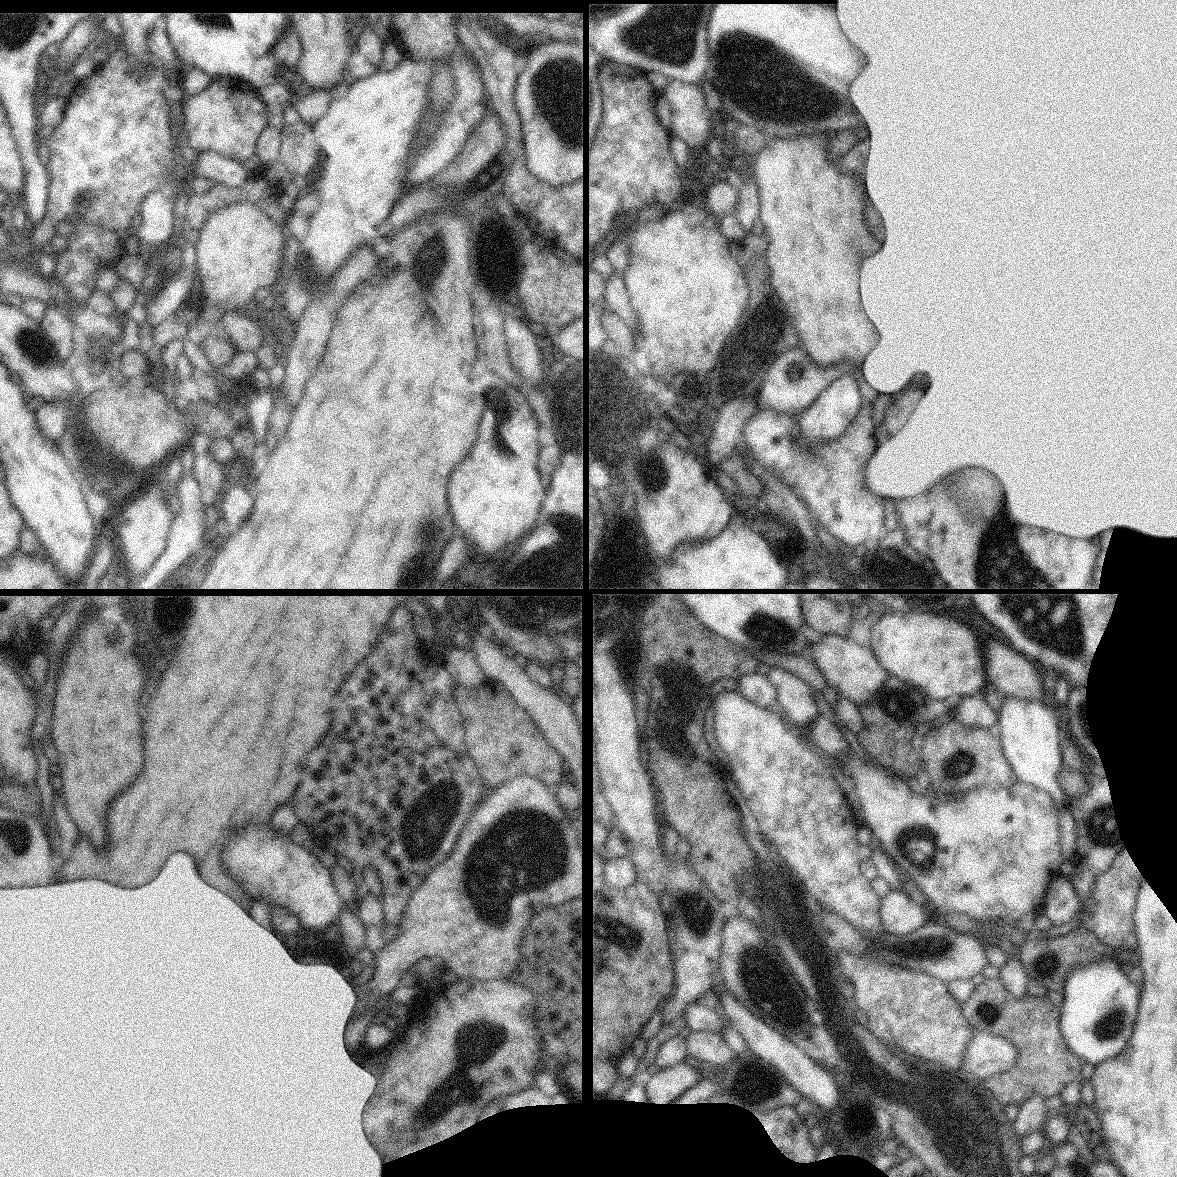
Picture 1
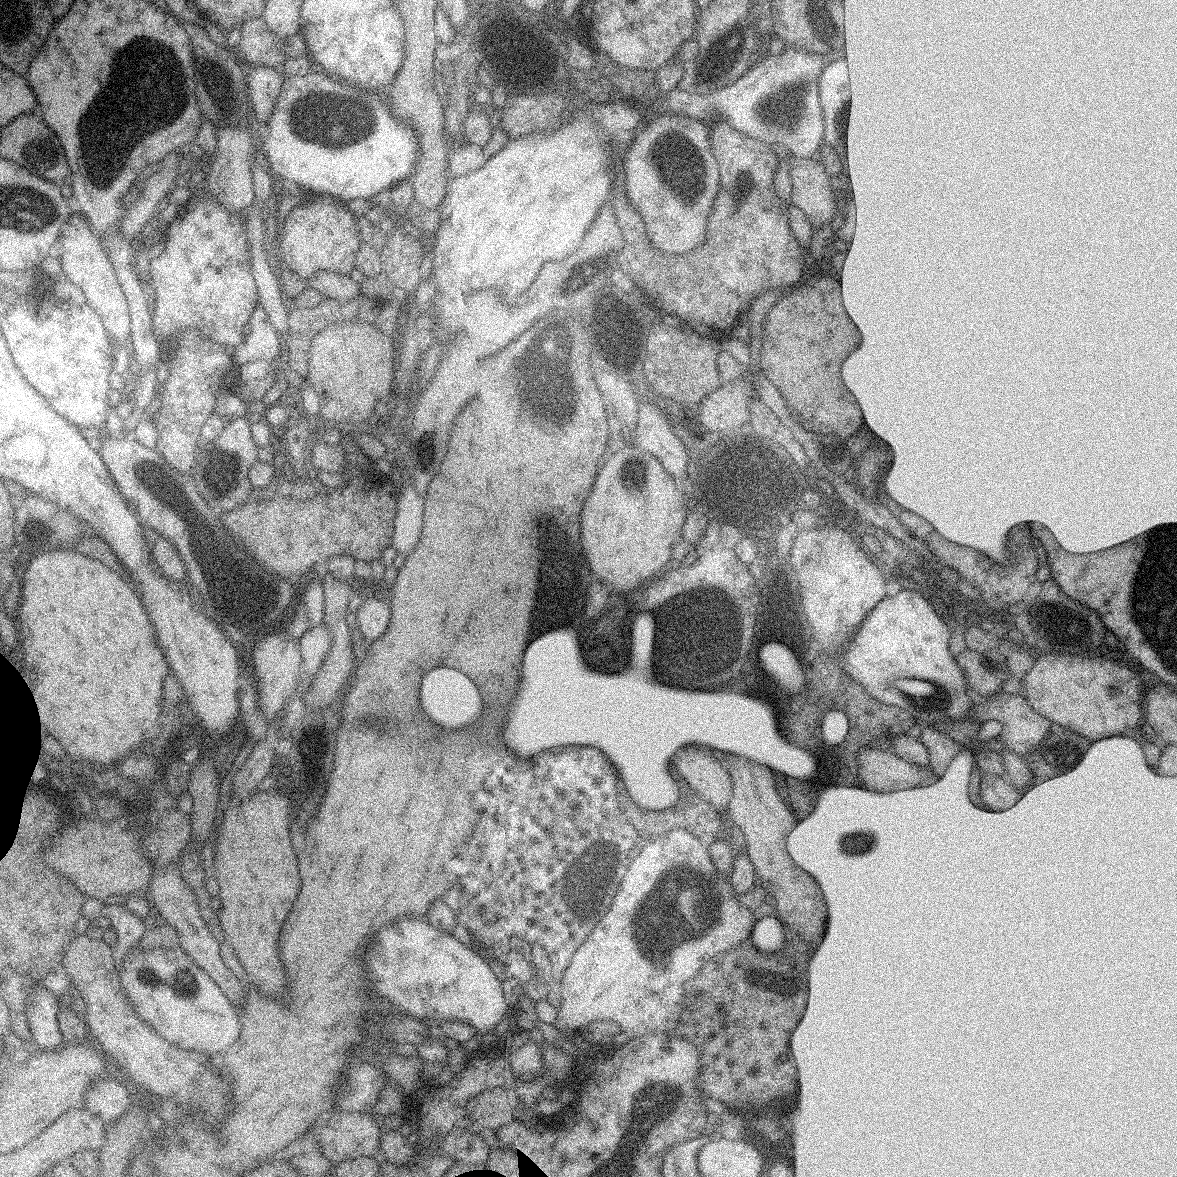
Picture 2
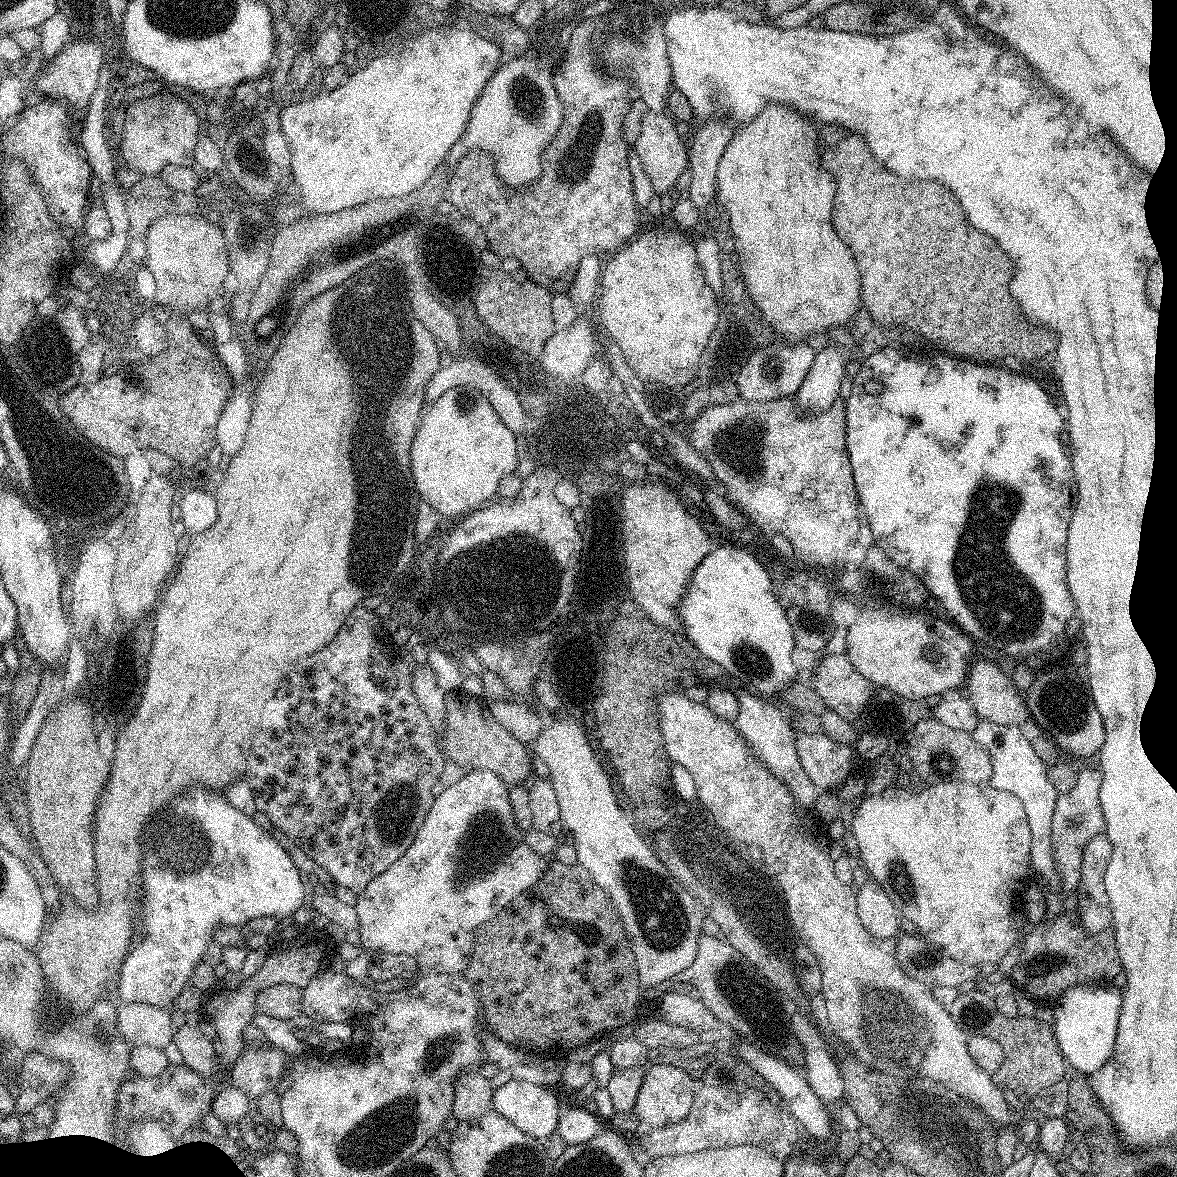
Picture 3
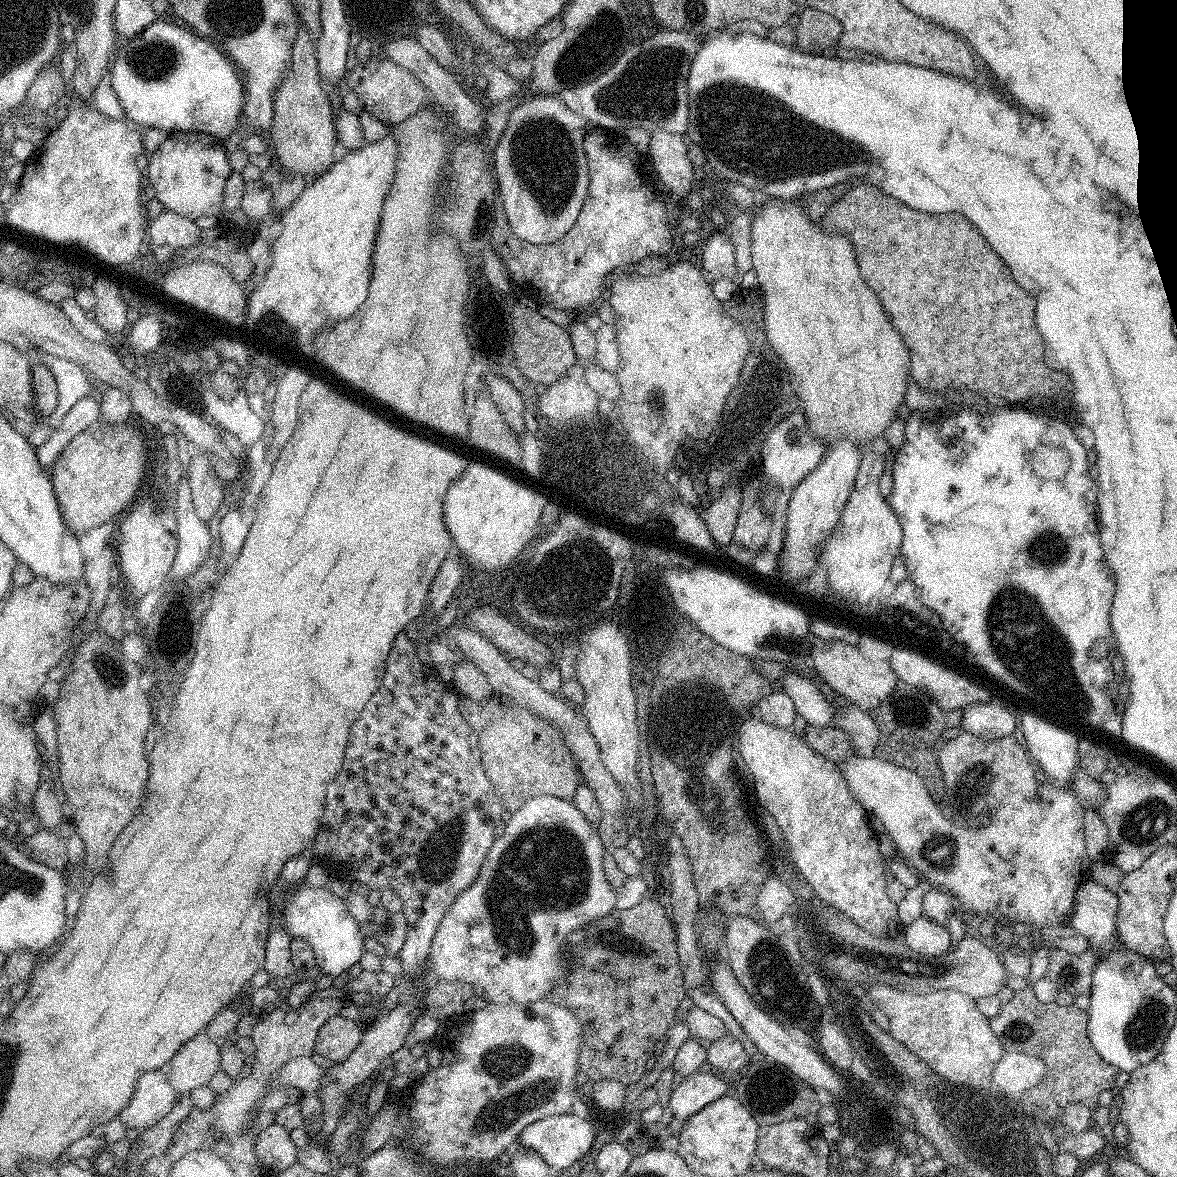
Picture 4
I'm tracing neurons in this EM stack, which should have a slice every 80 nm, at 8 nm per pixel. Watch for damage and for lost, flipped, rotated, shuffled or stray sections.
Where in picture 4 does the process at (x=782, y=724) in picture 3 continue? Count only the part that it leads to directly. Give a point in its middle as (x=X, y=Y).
(x=810, y=702)

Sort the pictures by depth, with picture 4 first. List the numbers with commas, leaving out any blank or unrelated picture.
4, 1, 2, 3

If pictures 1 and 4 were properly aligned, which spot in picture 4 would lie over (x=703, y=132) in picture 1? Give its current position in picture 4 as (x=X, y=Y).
(x=692, y=190)

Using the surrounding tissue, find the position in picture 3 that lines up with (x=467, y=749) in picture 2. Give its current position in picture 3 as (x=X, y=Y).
(x=281, y=643)

